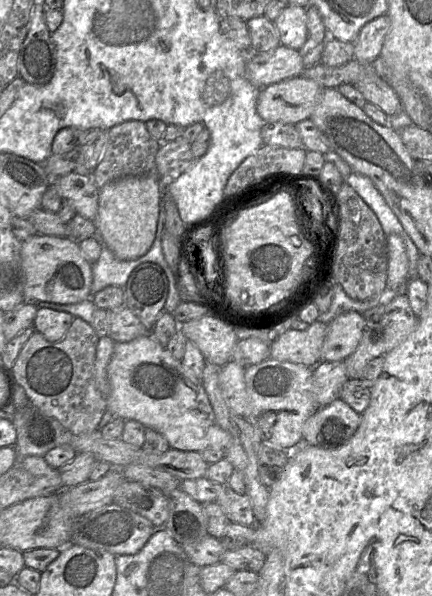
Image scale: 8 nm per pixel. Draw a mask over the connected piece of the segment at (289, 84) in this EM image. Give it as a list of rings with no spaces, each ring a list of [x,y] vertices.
[[[303,76],[291,77],[261,88],[256,111],[264,122],[295,125],[310,118],[323,89]]]

